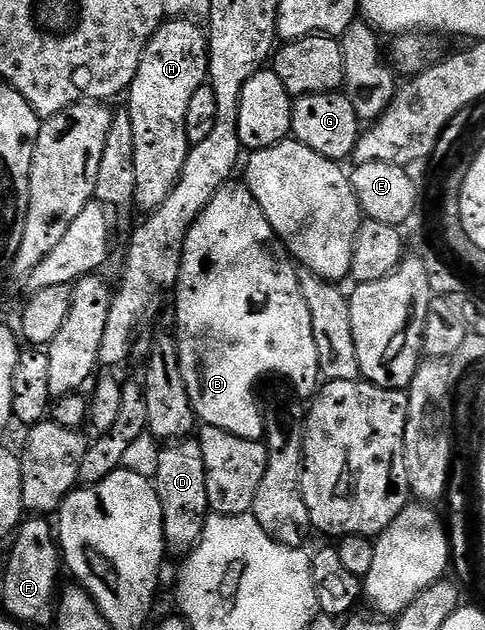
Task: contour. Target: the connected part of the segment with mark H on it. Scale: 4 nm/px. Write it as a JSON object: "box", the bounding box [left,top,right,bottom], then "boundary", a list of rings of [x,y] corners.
{"box":[125,17,209,212],"boundary":[[[186,17],[164,21],[149,40],[126,95],[125,109],[133,120],[133,152],[137,164],[134,205],[140,206],[143,212],[150,212],[165,204],[169,192],[173,192],[184,166],[189,162],[185,112],[193,92],[208,81],[209,38],[204,27],[202,30],[198,24],[198,21]]]}

